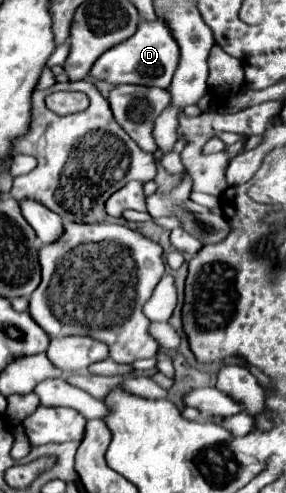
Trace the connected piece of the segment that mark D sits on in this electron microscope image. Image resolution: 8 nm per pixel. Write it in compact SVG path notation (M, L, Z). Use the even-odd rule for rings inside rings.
M162 20L140 22L134 36L130 36L126 42L120 42L118 46L112 46L94 62L90 76L108 84L142 84L166 90L172 82L178 58L178 44L174 42L170 30L164 26Z

